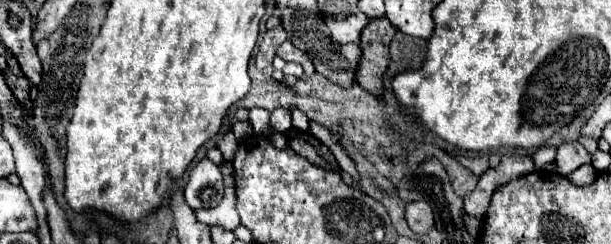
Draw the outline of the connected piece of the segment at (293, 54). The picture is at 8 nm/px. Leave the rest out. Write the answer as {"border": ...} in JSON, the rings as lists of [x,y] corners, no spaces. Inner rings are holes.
{"border":[[[289,40],[283,42],[283,44],[277,48],[277,56],[281,56],[281,58],[287,60],[287,62],[299,62],[299,64],[303,66],[303,70],[305,70],[307,76],[315,74],[315,68],[313,68],[313,62],[309,60],[309,56],[307,56],[305,52],[297,50]]]}

